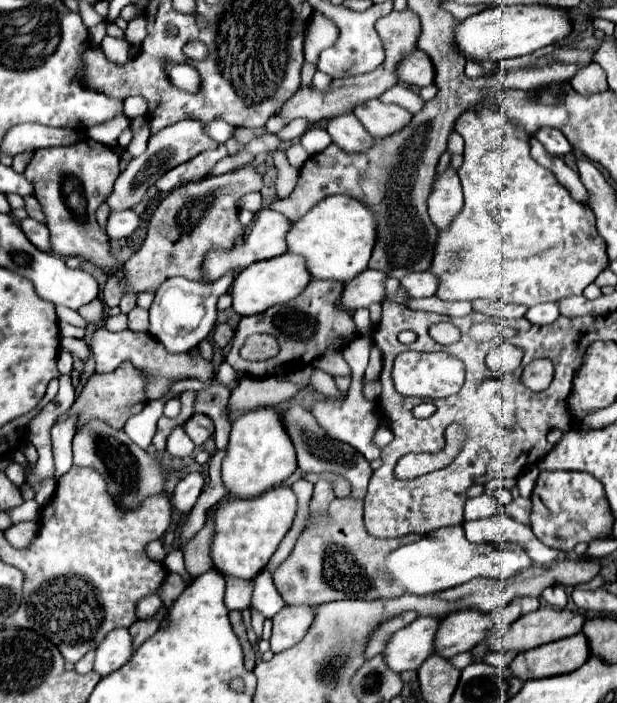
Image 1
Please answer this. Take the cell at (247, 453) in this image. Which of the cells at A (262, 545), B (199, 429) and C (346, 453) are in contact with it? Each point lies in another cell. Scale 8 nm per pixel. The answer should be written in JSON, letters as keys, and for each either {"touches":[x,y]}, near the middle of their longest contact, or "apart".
{"A":{"touches":[257,495]},"B":"apart","C":{"touches":[288,437]}}

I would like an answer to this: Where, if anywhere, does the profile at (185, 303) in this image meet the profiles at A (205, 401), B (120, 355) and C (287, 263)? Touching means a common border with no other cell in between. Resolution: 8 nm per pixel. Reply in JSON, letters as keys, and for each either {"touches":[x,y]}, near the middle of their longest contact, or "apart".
{"A":"apart","B":{"touches":[166,347]},"C":{"touches":[232,282]}}

